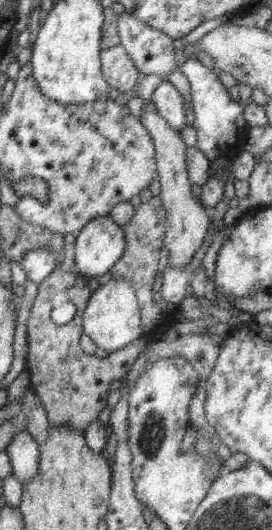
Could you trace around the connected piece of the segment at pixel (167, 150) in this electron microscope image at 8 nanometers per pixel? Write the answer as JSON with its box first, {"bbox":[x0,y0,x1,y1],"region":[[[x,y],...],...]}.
{"bbox":[141,101,211,268],"region":[[[152,101],[150,104],[143,104],[143,119],[141,121],[152,137],[156,152],[157,178],[161,183],[159,199],[166,211],[162,242],[169,251],[168,265],[171,268],[188,265],[205,240],[208,227],[211,225],[211,213],[198,202],[197,198],[193,197],[193,183],[189,179],[186,164],[187,146],[181,140],[179,132],[173,129],[164,117],[161,117]]]}

